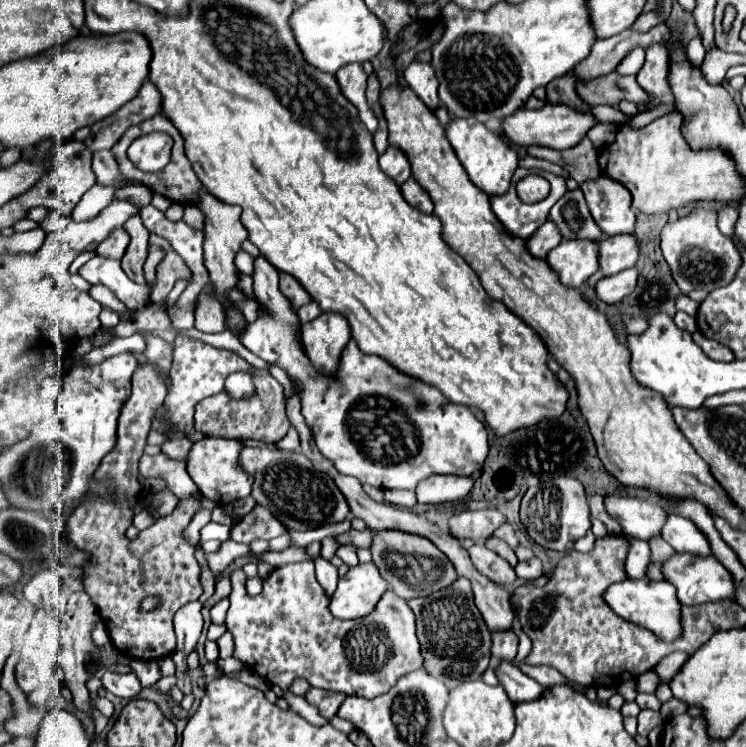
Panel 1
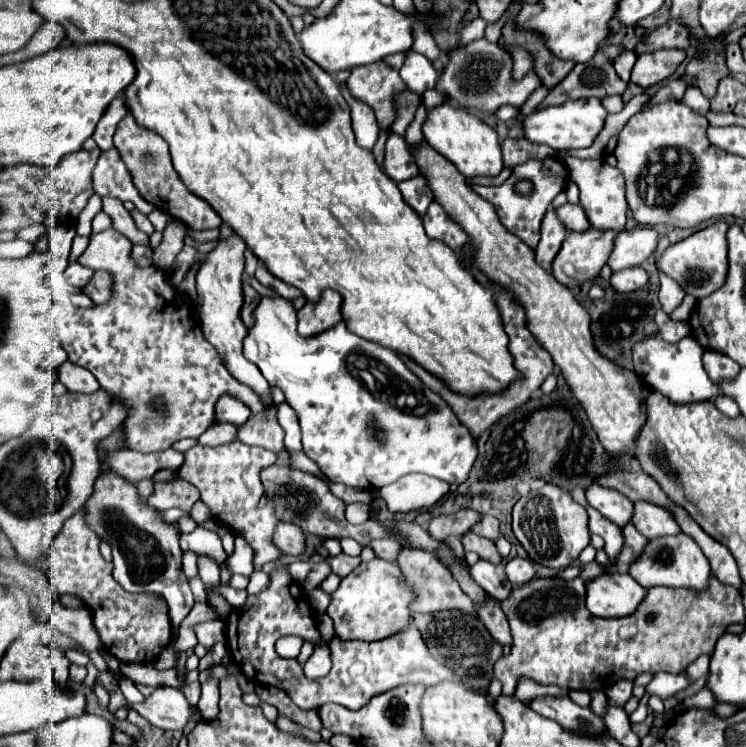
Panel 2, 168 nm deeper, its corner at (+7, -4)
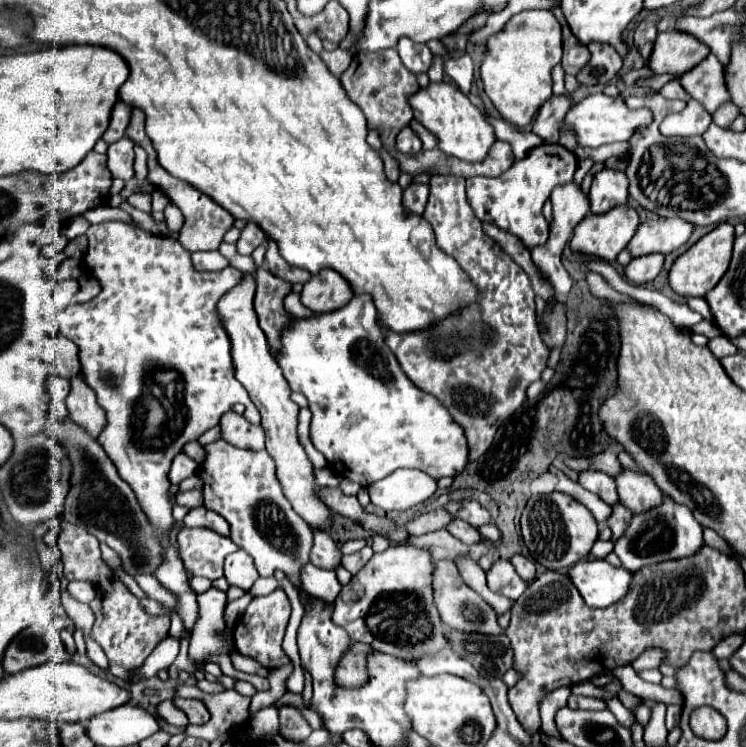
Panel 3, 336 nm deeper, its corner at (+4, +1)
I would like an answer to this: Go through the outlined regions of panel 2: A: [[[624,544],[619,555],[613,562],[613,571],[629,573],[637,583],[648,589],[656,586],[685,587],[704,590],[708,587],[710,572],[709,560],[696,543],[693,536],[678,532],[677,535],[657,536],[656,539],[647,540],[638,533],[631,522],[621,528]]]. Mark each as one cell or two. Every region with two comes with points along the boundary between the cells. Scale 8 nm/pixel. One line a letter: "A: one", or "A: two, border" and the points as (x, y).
A: two, border (648, 540), (641, 552), (628, 565), (628, 572)

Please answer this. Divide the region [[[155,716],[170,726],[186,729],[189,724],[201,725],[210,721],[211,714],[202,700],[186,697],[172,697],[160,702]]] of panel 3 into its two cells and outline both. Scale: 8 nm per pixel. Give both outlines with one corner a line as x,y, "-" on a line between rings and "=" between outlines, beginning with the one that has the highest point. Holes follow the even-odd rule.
172,697
174,706
186,714
190,724
201,725
210,721
211,714
202,700
186,697
=
165,700
160,702
156,707
155,716
170,726
179,726
180,728
186,729
190,724
188,717
182,710
174,706
172,700

